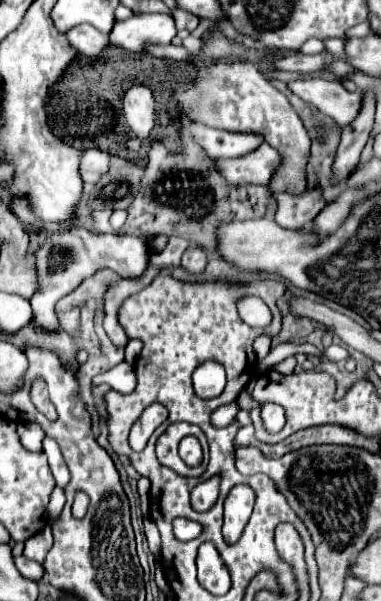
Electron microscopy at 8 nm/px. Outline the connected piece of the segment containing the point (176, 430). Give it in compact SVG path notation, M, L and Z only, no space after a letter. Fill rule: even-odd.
M187 422L171 424L165 431L165 434L162 434L158 438L155 452L162 465L171 468L171 470L175 470L175 472L181 474L181 476L189 476L189 478L201 476L209 462L209 446L203 430L201 430L199 426ZM186 436L195 436L195 438L201 442L203 460L197 468L189 468L189 466L179 458L178 446Z

